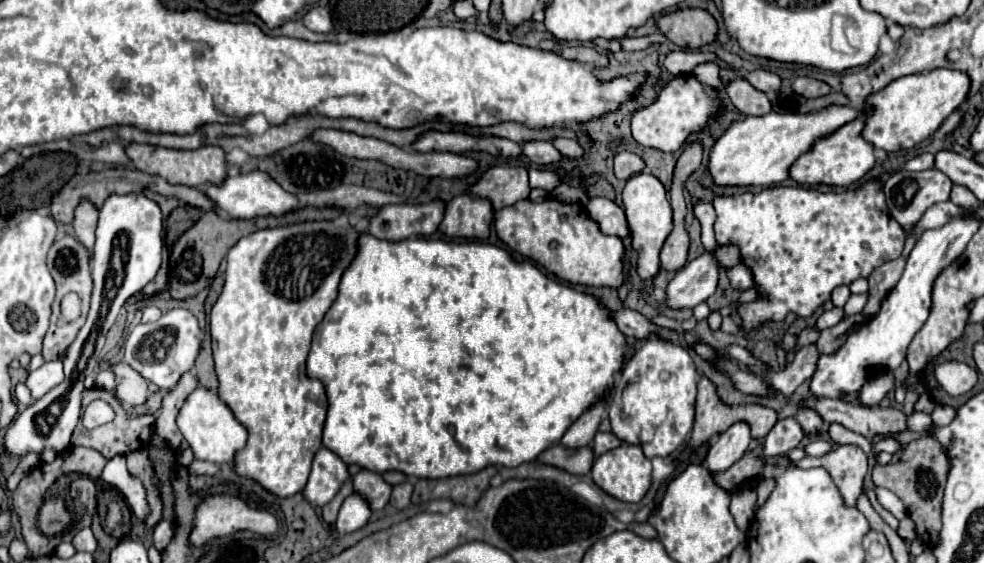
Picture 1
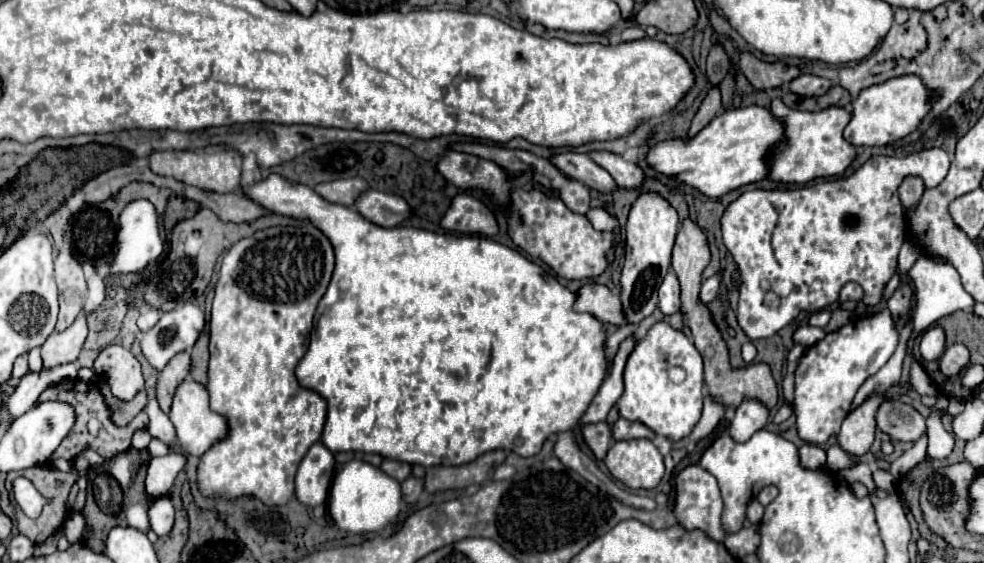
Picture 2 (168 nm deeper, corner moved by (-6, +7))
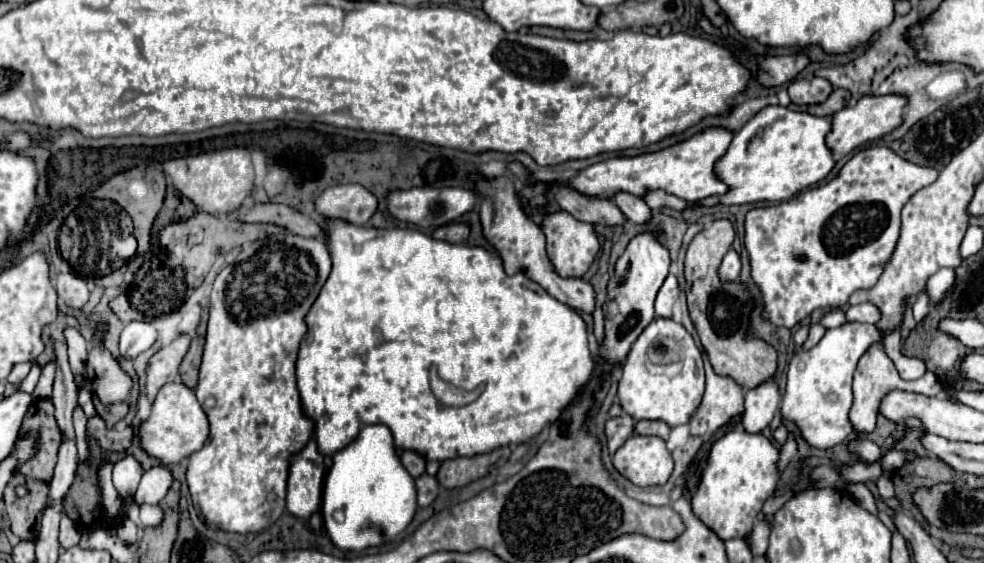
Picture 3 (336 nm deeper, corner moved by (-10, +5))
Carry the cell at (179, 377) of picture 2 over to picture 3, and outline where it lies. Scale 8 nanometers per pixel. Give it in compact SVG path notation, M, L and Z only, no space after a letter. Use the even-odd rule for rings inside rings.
M182 334L178 338L174 338L168 346L160 348L150 360L148 360L148 368L146 368L146 396L150 402L154 402L156 392L168 384L174 382L178 378L178 368L180 362L184 358L184 354L188 352L190 346L190 336Z

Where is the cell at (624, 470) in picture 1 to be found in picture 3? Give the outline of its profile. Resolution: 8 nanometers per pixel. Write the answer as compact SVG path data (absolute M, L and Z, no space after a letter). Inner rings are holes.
M630 436L612 458L614 468L636 486L662 486L668 482L674 462L666 442L658 436Z

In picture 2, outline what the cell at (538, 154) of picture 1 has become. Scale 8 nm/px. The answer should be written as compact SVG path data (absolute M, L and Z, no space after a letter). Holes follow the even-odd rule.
M562 152L562 154L554 154L550 158L550 162L564 172L566 176L584 182L586 186L600 190L600 192L612 192L616 188L616 182L612 180L612 176L600 168L598 164L594 164L586 154L578 154L578 152Z

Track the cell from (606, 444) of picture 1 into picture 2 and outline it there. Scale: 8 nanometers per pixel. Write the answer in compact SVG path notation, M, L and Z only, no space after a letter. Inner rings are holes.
M620 418L612 426L612 434L614 434L614 440L632 440L632 438L652 440L654 438L654 432L650 428L646 428L640 422L630 422L630 420L624 420L624 418Z

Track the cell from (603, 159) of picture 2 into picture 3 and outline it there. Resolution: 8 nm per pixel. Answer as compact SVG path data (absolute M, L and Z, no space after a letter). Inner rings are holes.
M766 106L752 120L748 120L740 132L734 134L726 154L718 158L714 164L716 178L728 186L726 194L708 196L698 202L686 202L682 198L676 198L658 190L658 192L648 192L644 202L652 210L660 210L668 206L672 210L684 212L688 208L712 208L718 204L740 206L740 204L752 204L752 202L788 200L796 192L826 178L826 174L834 168L832 152L824 144L828 130L830 130L830 118L792 112L790 108L782 108L782 106Z

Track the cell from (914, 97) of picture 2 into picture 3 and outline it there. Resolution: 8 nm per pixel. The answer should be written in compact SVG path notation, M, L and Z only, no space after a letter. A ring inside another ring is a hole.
M862 96L854 106L846 106L836 112L830 122L830 132L826 136L826 146L834 156L846 156L864 142L872 142L892 132L902 122L902 112L906 106L906 98L902 96Z

